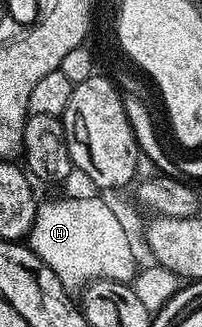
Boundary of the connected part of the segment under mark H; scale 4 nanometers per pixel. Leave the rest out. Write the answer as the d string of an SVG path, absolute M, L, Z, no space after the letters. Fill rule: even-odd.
M66 196L41 203L27 234L28 247L48 266L67 292L89 283L130 283L137 273L131 240L114 210L102 197L79 200Z

